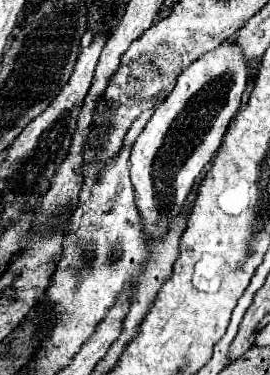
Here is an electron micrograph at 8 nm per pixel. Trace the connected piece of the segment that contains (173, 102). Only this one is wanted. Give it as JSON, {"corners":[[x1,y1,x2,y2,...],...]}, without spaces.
{"corners":[[237,37,227,39,213,51,207,51,203,57,193,61,177,79,175,89,167,95,167,99,155,109,151,119,147,121,145,129,137,137,133,149,131,149,131,183,135,189,135,205,141,215,143,233,147,235,147,243,157,243,165,237,169,231,171,219,179,215,181,207,185,205,187,195,191,193,193,183,201,177,205,171,205,165,211,161,211,157,221,147,221,139,227,131,229,121,237,113,241,105,241,97,249,83,249,69,245,61,243,49,237,45]]}

